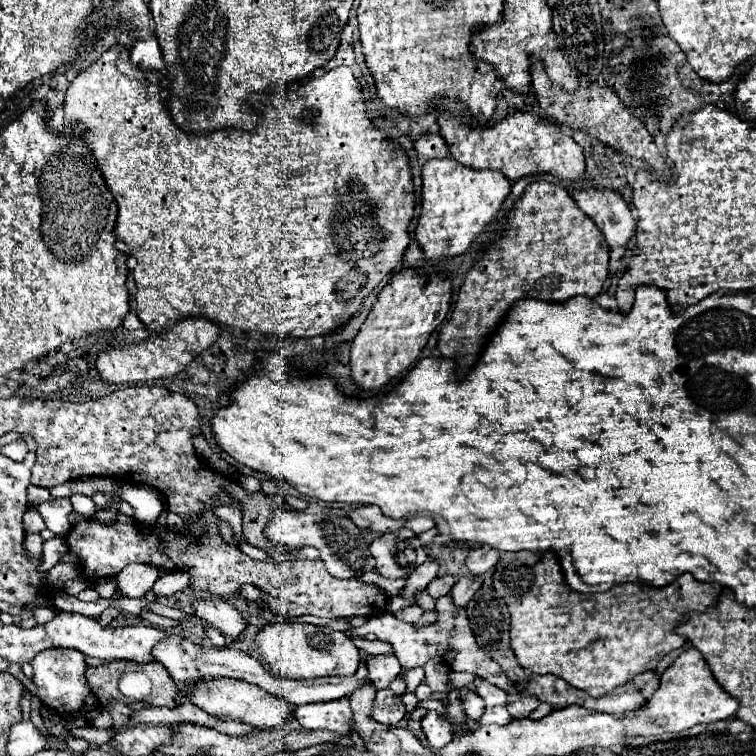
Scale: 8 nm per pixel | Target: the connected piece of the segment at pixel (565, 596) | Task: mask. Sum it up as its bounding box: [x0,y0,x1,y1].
[494,551,688,697]

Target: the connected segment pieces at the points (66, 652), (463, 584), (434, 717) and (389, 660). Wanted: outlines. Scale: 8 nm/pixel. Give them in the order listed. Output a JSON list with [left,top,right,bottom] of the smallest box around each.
[[32,649,96,713],[450,575,482,609],[420,711,454,749],[366,655,402,689]]

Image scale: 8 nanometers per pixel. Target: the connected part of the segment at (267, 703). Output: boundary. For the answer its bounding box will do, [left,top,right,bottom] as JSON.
[192,679,290,729]

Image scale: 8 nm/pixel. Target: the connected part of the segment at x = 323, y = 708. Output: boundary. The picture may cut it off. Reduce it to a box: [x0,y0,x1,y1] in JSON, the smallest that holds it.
[294,697,352,737]

